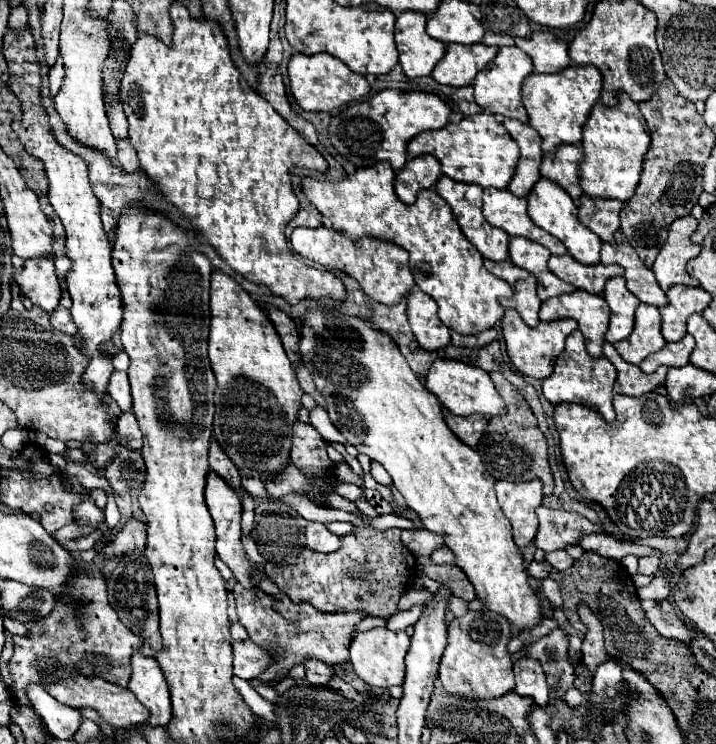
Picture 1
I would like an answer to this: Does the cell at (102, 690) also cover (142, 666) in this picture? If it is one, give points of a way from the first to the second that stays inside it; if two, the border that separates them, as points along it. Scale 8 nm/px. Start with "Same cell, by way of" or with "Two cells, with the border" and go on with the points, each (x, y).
Two cells, with the border (127, 688), (136, 695), (142, 705), (145, 705), (150, 710), (148, 722)

